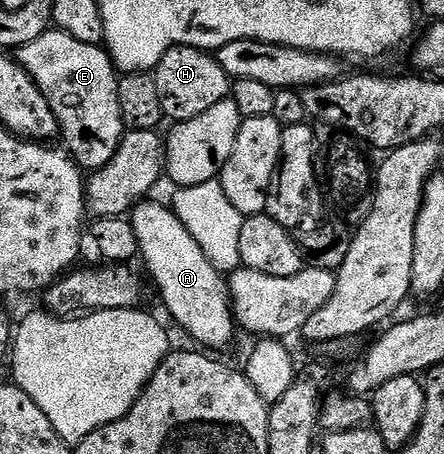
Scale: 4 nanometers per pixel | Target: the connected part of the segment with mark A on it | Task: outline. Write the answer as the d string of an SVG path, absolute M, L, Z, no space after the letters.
M142 201L133 208L131 212L131 222L135 229L135 237L139 237L139 259L140 262L145 262L145 267L149 270L149 275L153 278L153 283L157 286L158 291L161 293L161 299L165 302L167 310L173 314L173 319L194 339L197 344L205 349L213 349L209 347L225 347L233 339L233 331L235 332L235 320L233 317L233 309L229 301L229 289L226 280L223 278L222 272L215 265L211 265L211 261L207 261L207 253L203 253L203 249L199 249L199 241L195 241L195 237L191 237L189 227L183 225L183 221L179 221L179 217L173 212L172 206L161 203L149 203L153 201Z

